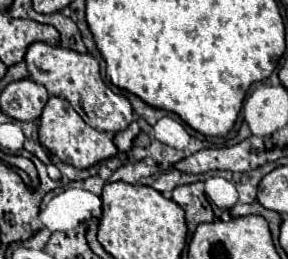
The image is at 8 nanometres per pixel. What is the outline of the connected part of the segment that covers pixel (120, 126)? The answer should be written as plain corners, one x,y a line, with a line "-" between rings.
33,43
27,49
25,63
27,63
29,77
35,83
45,85
49,95
65,97
71,103
71,107
83,117
83,121
89,123
93,129
107,131
107,133
117,133
117,131
123,131
131,125
133,107
131,107
129,99
113,93
105,85
105,81
101,79
99,63
93,55
77,53
73,49
65,49
65,47
59,47
59,45
53,47
53,45
47,45
47,43

